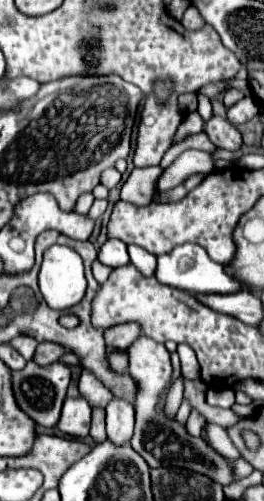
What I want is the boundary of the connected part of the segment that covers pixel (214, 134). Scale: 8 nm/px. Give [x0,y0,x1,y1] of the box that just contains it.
[206,117,242,151]

